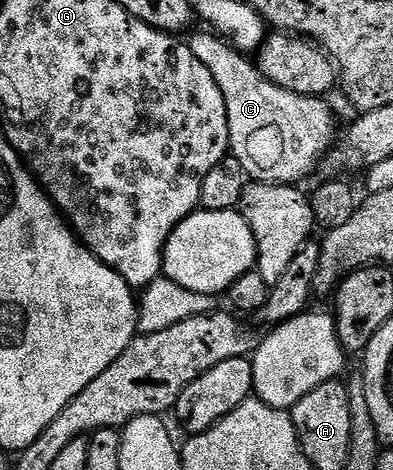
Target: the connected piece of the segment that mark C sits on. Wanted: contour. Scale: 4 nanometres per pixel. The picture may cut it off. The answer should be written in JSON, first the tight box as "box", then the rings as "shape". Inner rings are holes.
{"box":[188,31,336,185],"shape":[[[213,31],[189,34],[188,51],[208,67],[212,79],[216,79],[216,87],[226,100],[228,111],[228,135],[230,136],[230,153],[240,159],[240,167],[244,167],[247,178],[254,181],[271,181],[274,185],[293,185],[302,182],[310,172],[319,168],[320,162],[330,152],[336,141],[334,133],[334,113],[321,97],[305,97],[292,91],[284,91],[274,81],[268,81],[258,70],[257,64],[247,54],[238,52],[229,41]]]}

